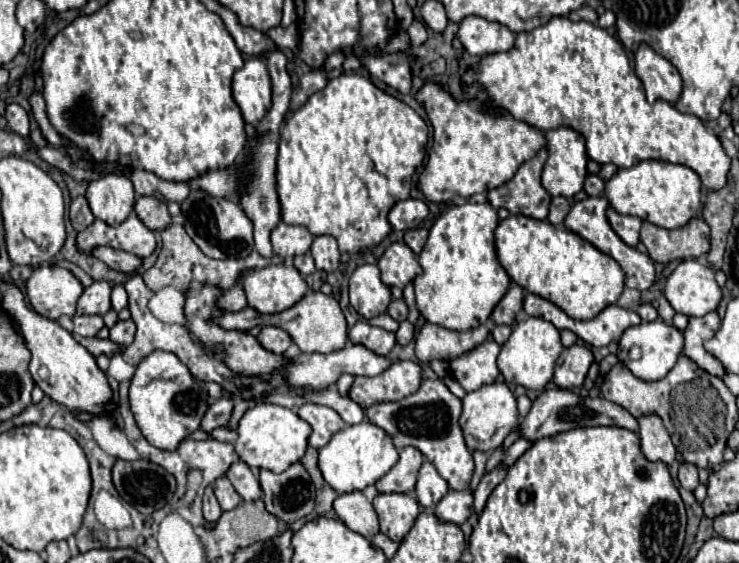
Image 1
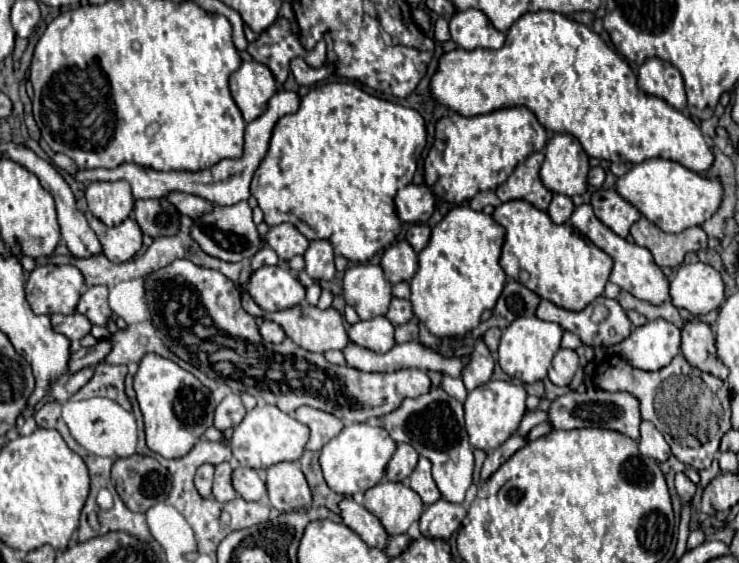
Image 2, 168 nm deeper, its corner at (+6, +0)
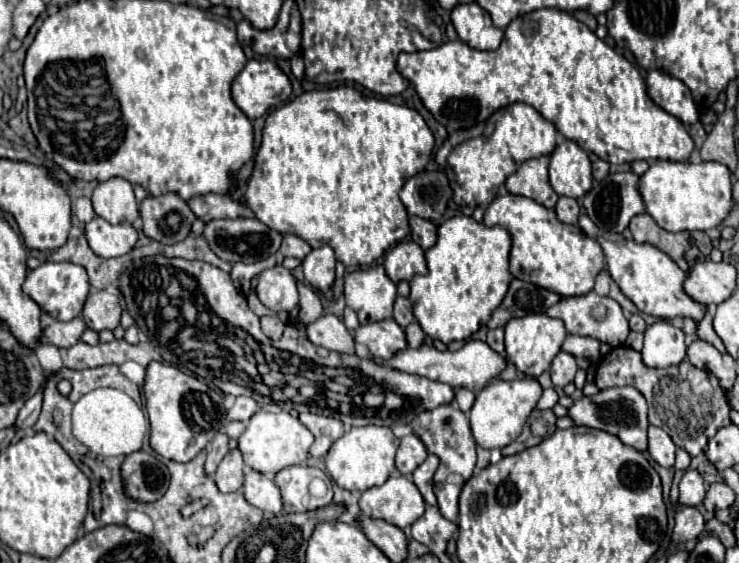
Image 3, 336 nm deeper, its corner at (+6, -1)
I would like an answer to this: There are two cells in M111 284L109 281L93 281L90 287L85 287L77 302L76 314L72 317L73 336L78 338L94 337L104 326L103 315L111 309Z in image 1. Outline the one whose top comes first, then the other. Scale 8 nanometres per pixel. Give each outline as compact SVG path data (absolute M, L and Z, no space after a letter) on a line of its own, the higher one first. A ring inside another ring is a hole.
M93 281L90 287L85 287L82 296L79 297L77 302L77 315L98 315L99 317L103 317L106 312L111 309L111 284L109 281Z
M77 315L72 317L73 336L78 338L94 337L104 326L103 317L98 315Z

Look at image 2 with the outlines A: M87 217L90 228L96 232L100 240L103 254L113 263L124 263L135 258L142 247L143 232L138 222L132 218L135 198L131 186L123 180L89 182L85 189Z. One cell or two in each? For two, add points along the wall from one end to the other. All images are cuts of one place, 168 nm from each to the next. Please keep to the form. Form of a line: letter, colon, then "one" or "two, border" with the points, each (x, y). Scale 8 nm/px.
A: two, border (87, 212), (99, 218), (108, 226), (113, 226), (122, 222), (127, 217), (131, 217)

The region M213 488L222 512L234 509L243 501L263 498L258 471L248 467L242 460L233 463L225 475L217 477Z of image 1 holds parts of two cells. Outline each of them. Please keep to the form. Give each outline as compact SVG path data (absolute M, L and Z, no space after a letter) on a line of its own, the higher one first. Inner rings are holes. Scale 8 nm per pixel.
M242 460L233 463L226 473L232 486L243 501L251 502L263 498L258 471L248 467Z
M226 474L216 478L213 488L222 512L234 509L234 507L243 502L242 497L238 495L234 486L232 486L232 482L226 477Z

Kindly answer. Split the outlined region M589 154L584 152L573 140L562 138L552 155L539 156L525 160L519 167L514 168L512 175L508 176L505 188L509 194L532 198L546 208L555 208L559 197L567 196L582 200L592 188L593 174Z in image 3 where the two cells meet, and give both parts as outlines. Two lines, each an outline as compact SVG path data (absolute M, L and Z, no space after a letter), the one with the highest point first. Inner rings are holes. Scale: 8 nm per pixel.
M562 138L549 157L549 181L559 197L582 200L592 188L589 154L573 140Z
M539 156L522 162L506 179L507 192L532 198L546 208L555 208L559 194L549 181L549 161L548 156Z

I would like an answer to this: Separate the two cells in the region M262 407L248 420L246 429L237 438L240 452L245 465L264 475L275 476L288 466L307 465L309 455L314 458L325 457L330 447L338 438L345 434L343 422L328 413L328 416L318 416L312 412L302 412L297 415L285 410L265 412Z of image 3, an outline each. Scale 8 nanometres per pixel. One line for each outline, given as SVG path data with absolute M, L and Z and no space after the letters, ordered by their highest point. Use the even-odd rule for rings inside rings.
M262 407L248 420L246 429L237 438L240 452L243 454L245 465L257 470L264 475L275 476L280 470L288 466L307 465L309 458L309 448L314 443L314 435L302 422L298 415L285 410L276 410L274 412L265 412Z
M312 412L297 414L300 422L314 435L314 443L309 448L309 455L314 458L325 457L330 447L338 438L345 434L343 422L328 413L328 416L318 416Z

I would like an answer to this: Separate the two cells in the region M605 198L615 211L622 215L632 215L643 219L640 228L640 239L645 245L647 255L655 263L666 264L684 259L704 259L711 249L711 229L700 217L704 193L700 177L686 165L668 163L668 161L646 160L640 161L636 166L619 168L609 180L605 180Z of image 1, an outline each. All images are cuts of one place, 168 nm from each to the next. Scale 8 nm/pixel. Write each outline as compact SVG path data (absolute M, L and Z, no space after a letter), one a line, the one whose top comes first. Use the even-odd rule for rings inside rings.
M646 160L636 166L619 168L609 180L605 180L605 198L615 211L622 215L640 217L663 229L685 227L691 219L700 217L704 193L700 177L686 165L668 161Z
M701 217L691 219L685 227L678 229L663 229L663 227L658 227L650 221L643 220L639 235L639 241L642 241L648 249L647 255L655 263L663 263L664 266L670 262L684 259L702 260L711 249L711 229Z

